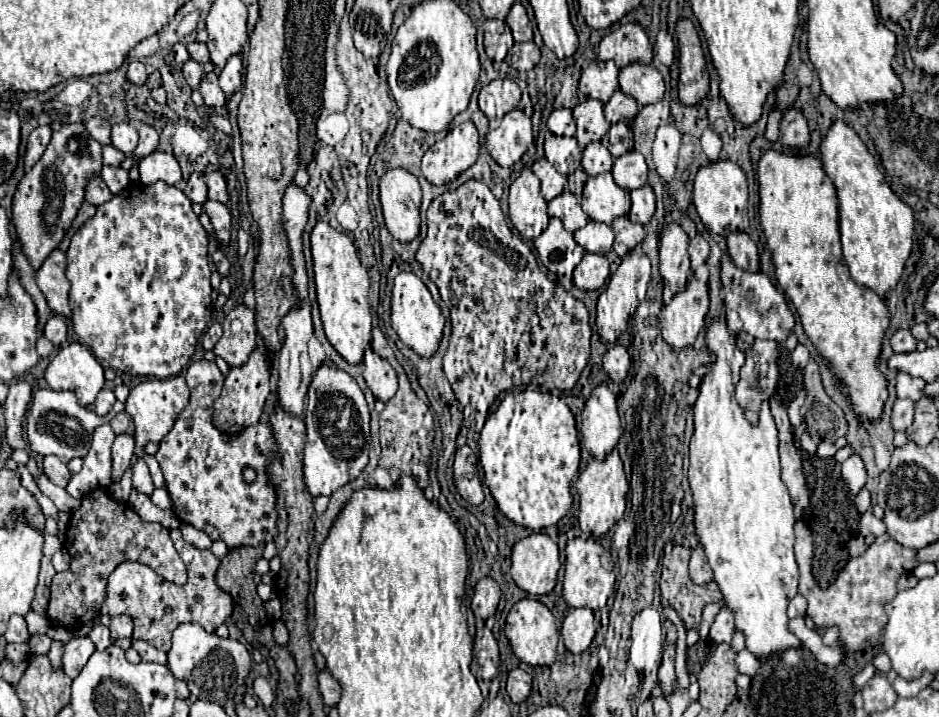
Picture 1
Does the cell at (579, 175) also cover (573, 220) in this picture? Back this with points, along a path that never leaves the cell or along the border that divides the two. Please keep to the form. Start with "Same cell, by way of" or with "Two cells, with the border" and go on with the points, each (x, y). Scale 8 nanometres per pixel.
Two cells, with the border (567, 189), (570, 191), (570, 193), (573, 193), (580, 201)

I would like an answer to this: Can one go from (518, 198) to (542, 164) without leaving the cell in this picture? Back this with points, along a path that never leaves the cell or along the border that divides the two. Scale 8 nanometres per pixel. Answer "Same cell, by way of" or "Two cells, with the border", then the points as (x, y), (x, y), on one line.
Two cells, with the border (532, 169), (533, 173), (535, 173), (535, 175), (537, 175), (537, 177), (540, 179), (540, 190), (547, 203)

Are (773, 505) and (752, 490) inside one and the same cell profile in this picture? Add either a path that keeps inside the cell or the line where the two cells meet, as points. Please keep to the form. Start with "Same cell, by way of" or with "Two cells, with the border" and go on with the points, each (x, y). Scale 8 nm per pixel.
Same cell, by way of (762, 496)

